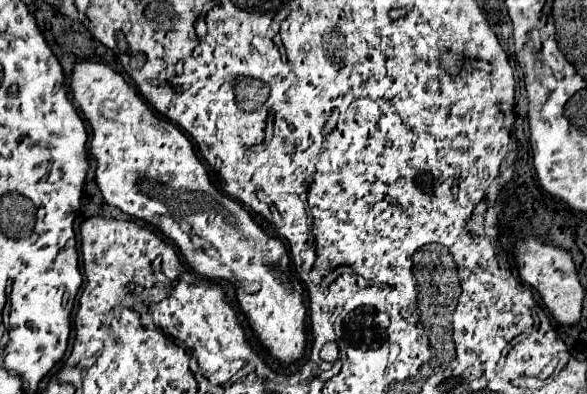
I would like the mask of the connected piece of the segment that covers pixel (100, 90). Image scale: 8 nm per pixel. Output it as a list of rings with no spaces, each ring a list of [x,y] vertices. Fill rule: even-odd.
[[[78,62],[72,72],[72,94],[80,106],[84,118],[92,128],[90,154],[96,160],[96,182],[110,206],[120,208],[136,220],[144,220],[156,226],[162,234],[176,242],[184,254],[186,263],[200,276],[208,280],[228,280],[234,284],[236,300],[246,316],[248,325],[262,348],[280,362],[294,364],[304,358],[306,352],[306,306],[304,306],[304,286],[300,278],[290,268],[290,254],[280,238],[266,234],[254,218],[244,210],[240,202],[222,194],[212,182],[204,164],[196,158],[190,140],[172,124],[156,114],[144,104],[138,92],[124,82],[118,72],[109,64]]]

